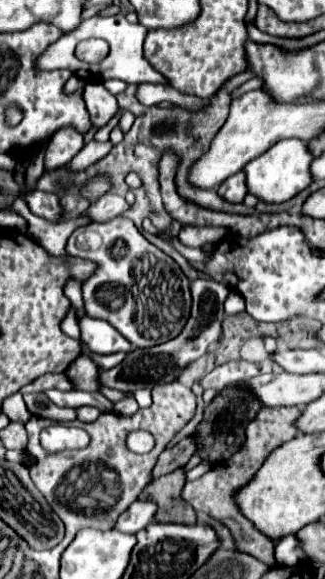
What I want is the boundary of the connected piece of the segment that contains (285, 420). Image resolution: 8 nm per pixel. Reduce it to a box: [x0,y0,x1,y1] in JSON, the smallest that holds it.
[181,407,301,563]

